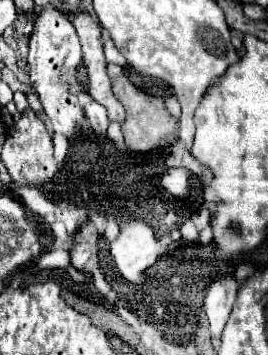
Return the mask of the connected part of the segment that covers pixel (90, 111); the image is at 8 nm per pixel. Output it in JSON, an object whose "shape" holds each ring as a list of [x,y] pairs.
{"shape":[[[90,100],[88,106],[84,108],[86,112],[86,118],[90,122],[90,128],[96,132],[96,134],[106,134],[106,128],[108,128],[108,116],[106,116],[106,108],[102,104],[98,104],[96,100]]]}

